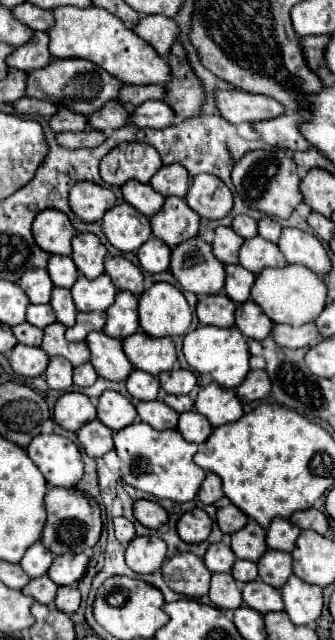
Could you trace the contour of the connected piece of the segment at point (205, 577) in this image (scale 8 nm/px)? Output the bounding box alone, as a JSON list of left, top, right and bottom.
[161,553,211,597]

